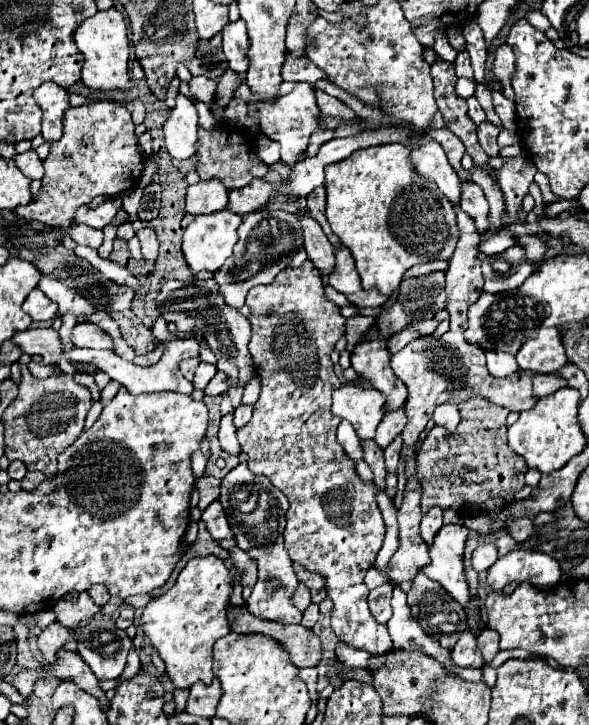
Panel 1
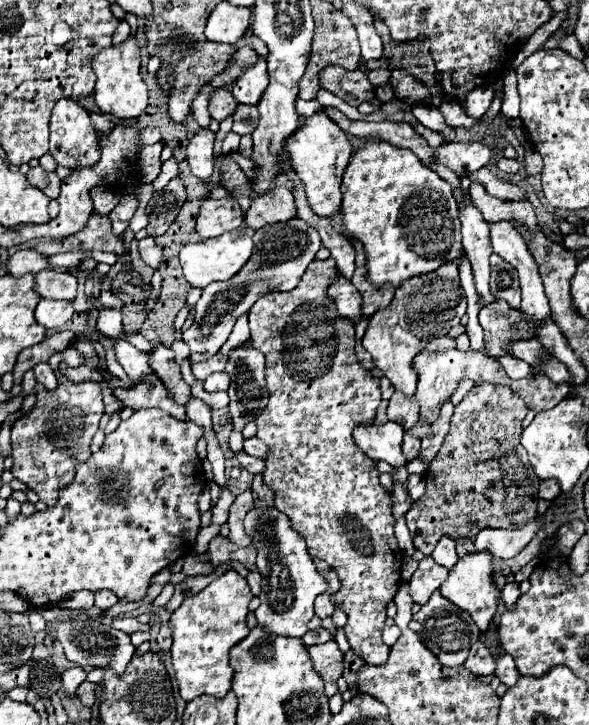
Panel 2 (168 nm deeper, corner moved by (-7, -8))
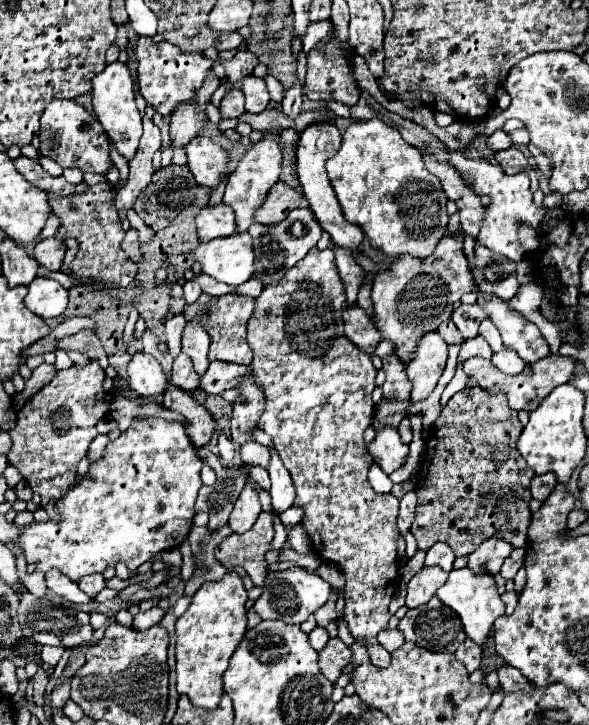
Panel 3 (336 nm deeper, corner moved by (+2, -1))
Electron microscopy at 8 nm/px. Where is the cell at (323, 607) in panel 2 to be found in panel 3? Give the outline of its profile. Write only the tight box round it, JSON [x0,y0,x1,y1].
[315,592,337,638]

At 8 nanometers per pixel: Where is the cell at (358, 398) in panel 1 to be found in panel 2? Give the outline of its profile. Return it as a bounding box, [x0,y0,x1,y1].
[354,421,408,467]

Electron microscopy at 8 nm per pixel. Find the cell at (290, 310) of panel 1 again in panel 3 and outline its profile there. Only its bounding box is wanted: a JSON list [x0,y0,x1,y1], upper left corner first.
[247,248,399,666]

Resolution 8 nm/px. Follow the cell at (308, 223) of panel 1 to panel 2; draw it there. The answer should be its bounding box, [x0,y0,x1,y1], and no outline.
[328,277,364,323]

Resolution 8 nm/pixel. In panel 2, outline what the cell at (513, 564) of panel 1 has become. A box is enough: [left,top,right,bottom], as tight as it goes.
[502,583,520,611]

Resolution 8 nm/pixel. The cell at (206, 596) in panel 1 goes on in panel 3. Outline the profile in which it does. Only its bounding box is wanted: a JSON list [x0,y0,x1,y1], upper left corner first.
[175,572,247,708]

